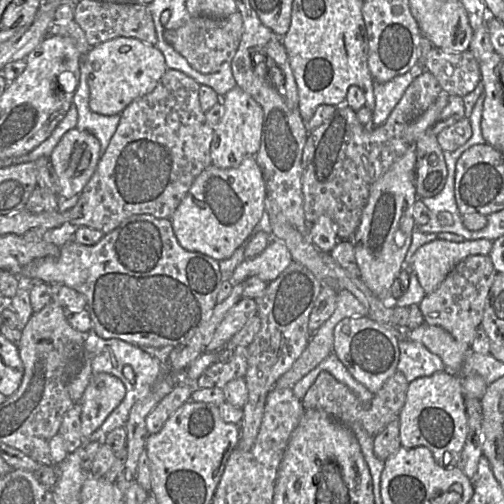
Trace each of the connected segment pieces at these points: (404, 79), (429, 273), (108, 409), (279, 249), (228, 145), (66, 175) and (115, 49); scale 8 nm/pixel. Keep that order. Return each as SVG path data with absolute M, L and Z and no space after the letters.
M418 63L407 73L399 75L385 83L374 82L375 107L371 122L375 127L385 123L388 116L400 101L414 78L424 72L424 66Z
M479 239L455 243L433 240L413 255L410 270L414 272L425 294L434 292L462 260L471 255L489 255L493 241Z
M100 372L92 375L81 404L81 434L90 437L121 403L126 393L123 382L114 375Z
M271 239L265 250L259 255L244 259L235 269L231 281L242 283L251 276L258 276L269 283L275 280L292 262L292 256L286 244L279 239Z
M239 86L226 93L223 99L224 114L214 127L210 147L212 165L222 168L235 168L248 156L255 156L261 145L264 112L262 106Z
M75 127L62 136L49 159L58 179L58 196L69 199L82 192L95 172L100 159L100 142L90 132Z
M117 37L91 47L85 54L89 108L97 114L120 114L137 98L151 92L167 71L163 53L132 37Z

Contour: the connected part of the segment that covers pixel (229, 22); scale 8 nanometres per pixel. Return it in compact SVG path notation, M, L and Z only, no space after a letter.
M239 11L225 18L196 16L190 18L183 26L166 30L165 40L186 58L197 71L210 74L217 72L221 65L230 62L235 56L243 34L243 18Z

